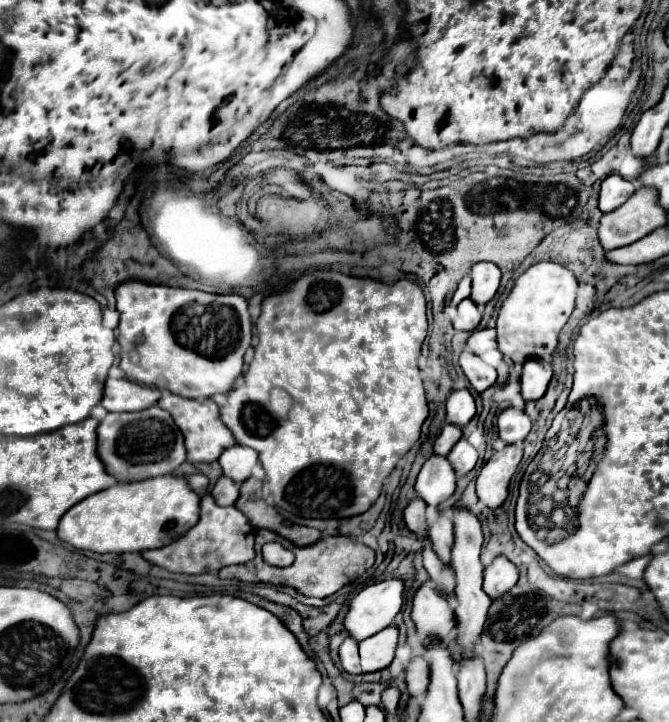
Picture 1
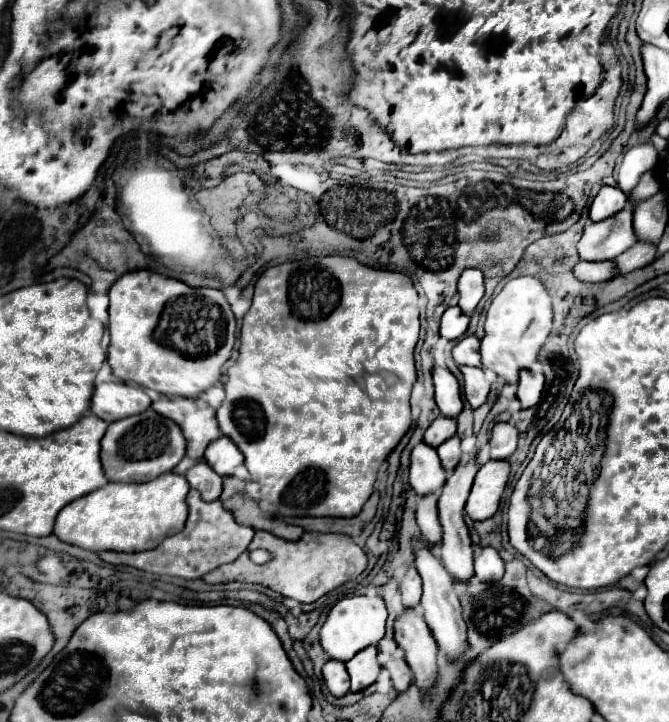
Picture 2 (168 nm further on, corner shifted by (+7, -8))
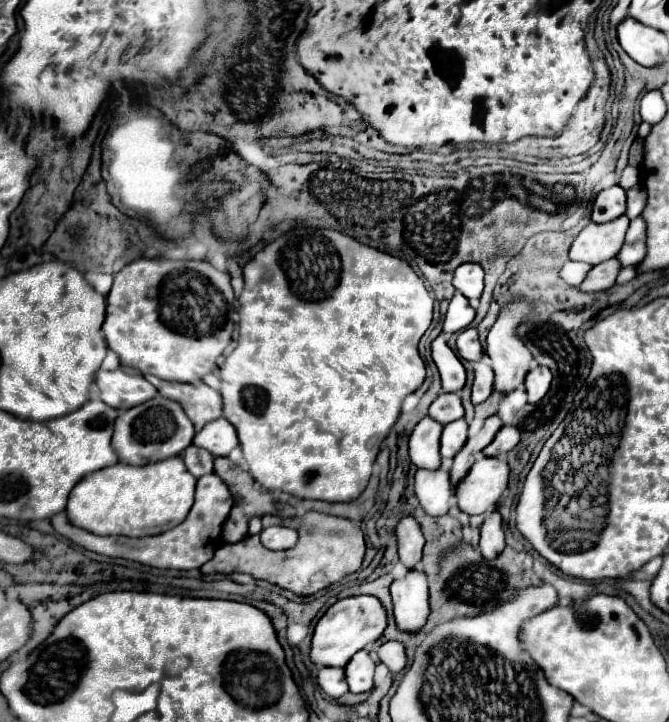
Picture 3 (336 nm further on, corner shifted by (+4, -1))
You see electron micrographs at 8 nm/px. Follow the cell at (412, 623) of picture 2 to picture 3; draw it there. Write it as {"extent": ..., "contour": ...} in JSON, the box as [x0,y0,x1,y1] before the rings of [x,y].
{"extent":[391,569,429,631],"contour":[[[411,569],[403,579],[391,583],[391,597],[395,605],[395,621],[403,631],[417,631],[425,625],[429,615],[427,575]]]}

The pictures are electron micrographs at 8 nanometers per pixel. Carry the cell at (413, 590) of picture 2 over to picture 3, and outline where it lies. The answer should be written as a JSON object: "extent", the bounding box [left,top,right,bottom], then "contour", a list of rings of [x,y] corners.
{"extent":[395,517,425,569],"contour":[[[403,517],[399,519],[395,527],[397,547],[399,547],[399,559],[407,569],[415,569],[421,561],[421,551],[425,545],[421,525],[415,517]]]}

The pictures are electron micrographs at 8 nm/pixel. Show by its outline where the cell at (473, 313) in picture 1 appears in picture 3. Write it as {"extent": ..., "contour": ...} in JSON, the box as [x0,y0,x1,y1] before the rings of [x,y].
{"extent":[443,293,475,333],"contour":[[[455,293],[455,297],[449,303],[447,315],[445,315],[445,323],[443,323],[443,331],[445,333],[455,333],[461,331],[465,327],[469,327],[469,323],[475,319],[475,309],[469,305],[469,301],[461,295]]]}

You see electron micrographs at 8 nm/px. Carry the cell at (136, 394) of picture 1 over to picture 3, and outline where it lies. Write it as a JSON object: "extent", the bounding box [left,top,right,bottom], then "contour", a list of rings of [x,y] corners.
{"extent":[95,369,157,411],"contour":[[[99,369],[95,385],[101,393],[101,399],[121,411],[141,405],[143,401],[149,401],[157,395],[157,389],[143,375],[131,375],[123,369]]]}

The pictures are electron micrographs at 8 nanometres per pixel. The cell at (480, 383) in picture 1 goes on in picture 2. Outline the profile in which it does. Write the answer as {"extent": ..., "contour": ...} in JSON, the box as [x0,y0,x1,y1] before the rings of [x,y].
{"extent":[460,366,490,408],"contour":[[[460,366],[460,372],[464,376],[464,396],[472,404],[472,408],[478,408],[486,402],[490,392],[490,382],[486,380],[484,372],[480,368],[472,366]]]}

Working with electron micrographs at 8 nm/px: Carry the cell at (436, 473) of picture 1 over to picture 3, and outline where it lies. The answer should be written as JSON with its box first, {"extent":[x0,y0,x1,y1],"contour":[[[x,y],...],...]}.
{"extent":[409,415,443,469],"contour":[[[429,415],[415,425],[409,437],[409,457],[417,467],[437,469],[441,465],[441,455],[439,455],[441,429],[443,427]]]}

